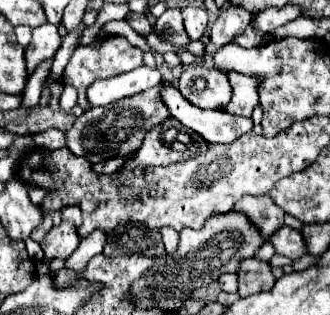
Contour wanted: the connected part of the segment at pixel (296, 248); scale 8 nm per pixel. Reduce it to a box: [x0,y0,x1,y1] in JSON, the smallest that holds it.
[268,226,306,260]

